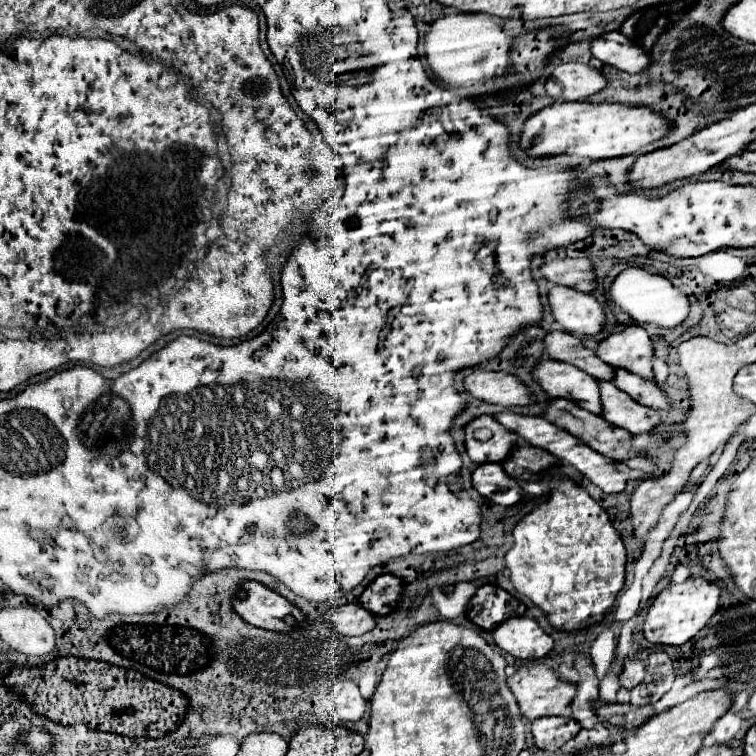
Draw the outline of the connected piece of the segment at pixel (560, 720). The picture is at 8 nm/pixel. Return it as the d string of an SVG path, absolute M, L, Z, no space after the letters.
M539 717L531 723L531 733L539 749L557 751L563 743L579 733L581 725L565 717Z

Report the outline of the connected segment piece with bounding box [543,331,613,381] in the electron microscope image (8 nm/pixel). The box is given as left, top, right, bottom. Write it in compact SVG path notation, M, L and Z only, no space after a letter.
M549 331L543 337L543 345L551 359L571 363L595 379L611 381L613 377L613 367L605 365L605 361L601 361L591 349L583 347L577 335L571 335L565 331Z

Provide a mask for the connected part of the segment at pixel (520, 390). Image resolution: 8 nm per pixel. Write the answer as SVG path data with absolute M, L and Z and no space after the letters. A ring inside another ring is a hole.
M477 367L463 377L463 389L475 399L503 407L533 403L529 389L513 375L503 371L485 371Z

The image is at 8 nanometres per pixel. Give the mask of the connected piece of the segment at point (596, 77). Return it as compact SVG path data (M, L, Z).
M557 65L545 81L545 91L553 101L583 101L605 87L605 77L591 65Z

